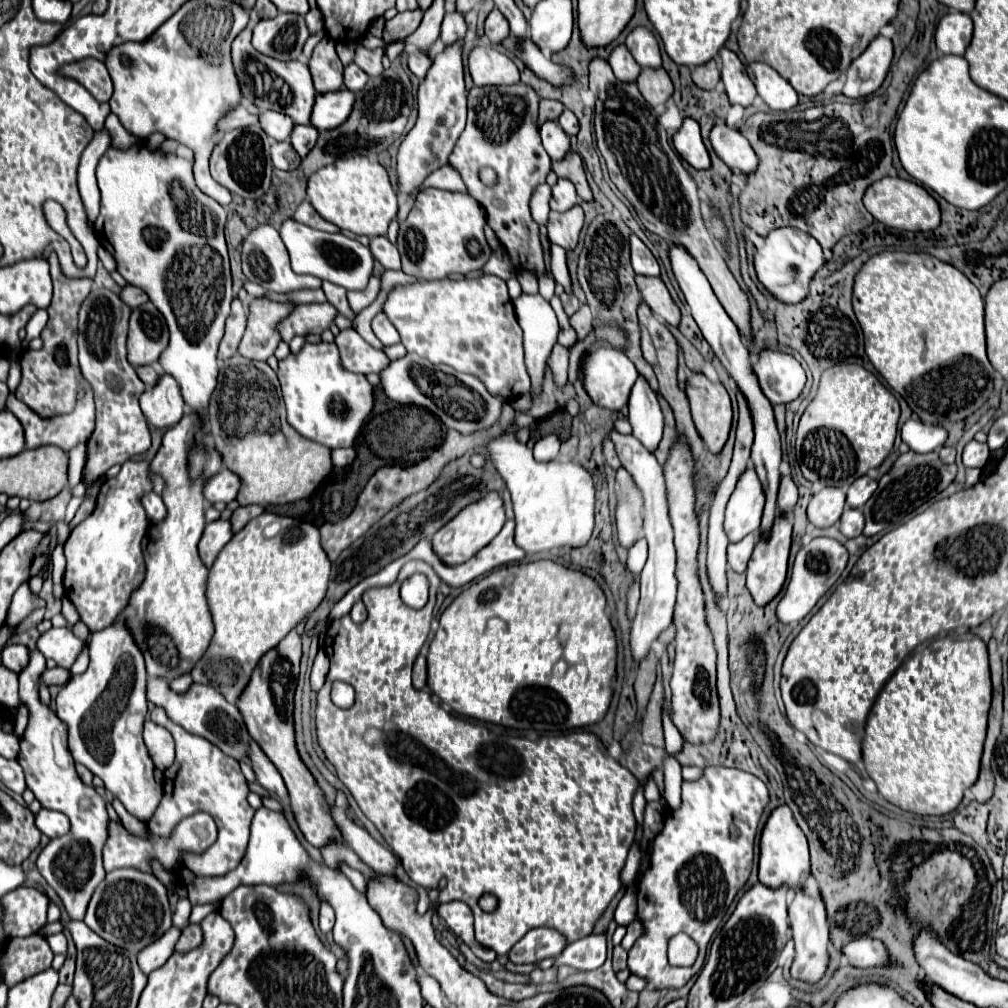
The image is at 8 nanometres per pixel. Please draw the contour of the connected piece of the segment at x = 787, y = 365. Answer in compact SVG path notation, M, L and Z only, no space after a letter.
M763 350L753 372L757 372L761 392L773 406L793 402L805 386L801 364L791 354L781 354L779 350Z

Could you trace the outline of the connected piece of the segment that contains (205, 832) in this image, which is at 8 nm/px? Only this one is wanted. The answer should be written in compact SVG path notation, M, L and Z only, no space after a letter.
M197 812L185 820L181 820L177 824L177 828L173 828L169 838L159 838L153 836L147 830L147 836L133 836L129 834L121 822L111 820L109 822L109 836L103 848L103 862L105 862L105 870L117 870L117 868L139 868L141 872L151 872L151 862L157 860L165 870L173 872L175 876L179 874L179 870L183 868L183 854L185 852L193 852L193 854L201 854L205 852L217 838L217 826L213 822L213 818L205 812Z

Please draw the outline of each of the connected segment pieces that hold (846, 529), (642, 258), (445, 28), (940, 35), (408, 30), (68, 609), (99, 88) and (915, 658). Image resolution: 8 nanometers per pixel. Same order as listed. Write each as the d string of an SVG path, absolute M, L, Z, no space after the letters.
M847 508L841 516L841 520L837 522L837 528L847 538L857 538L863 532L863 512L855 510L855 508Z
M631 234L629 242L631 242L631 266L633 266L635 274L659 276L659 264L655 260L655 256L651 254L651 250L635 234Z
M453 10L453 12L447 12L445 18L443 18L443 24L441 24L441 42L443 44L453 44L457 40L461 40L467 32L467 24L463 20L463 14Z
M957 10L949 12L945 18L941 18L937 32L935 32L935 44L943 54L963 56L971 38L973 38L971 16L961 14Z
M417 8L413 12L401 12L395 18L387 20L385 28L383 28L383 42L389 46L397 40L407 38L409 34L413 34L417 30L421 18L423 18L423 12Z
M63 598L63 612L61 612L61 614L63 614L65 620L67 620L67 628L73 628L73 624L79 620L77 610L73 608L73 604L71 604L67 598Z
M87 58L81 62L64 65L59 73L63 76L75 78L95 98L99 98L99 102L107 102L111 98L111 92L113 92L111 76L109 76L105 64L95 60L95 58Z
M977 634L945 636L909 656L881 690L865 724L863 762L881 796L921 816L941 816L955 810L963 800L963 792L977 782L989 708L991 674L987 644Z

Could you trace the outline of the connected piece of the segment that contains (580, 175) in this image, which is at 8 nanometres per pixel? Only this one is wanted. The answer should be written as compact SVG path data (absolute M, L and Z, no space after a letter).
M571 152L569 156L565 156L565 160L561 162L553 162L553 170L557 176L563 176L563 178L569 178L575 188L577 188L577 194L589 202L593 200L593 194L591 194L591 188L589 188L589 182L587 182L587 176L585 176L585 168L583 168L583 160L579 154Z

